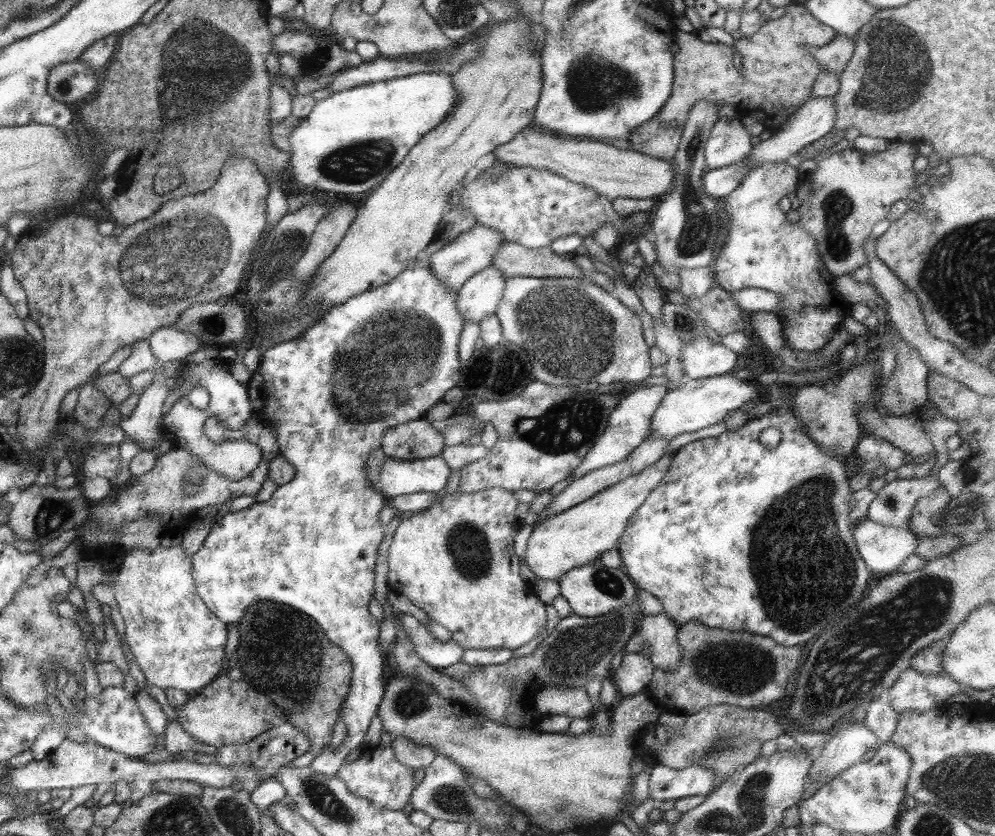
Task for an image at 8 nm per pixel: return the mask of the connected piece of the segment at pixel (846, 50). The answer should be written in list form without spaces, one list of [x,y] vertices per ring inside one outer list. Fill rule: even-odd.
[[[836,34],[833,40],[823,46],[809,47],[808,53],[812,56],[813,63],[818,66],[820,72],[830,72],[839,76],[850,59],[853,49],[853,40]]]

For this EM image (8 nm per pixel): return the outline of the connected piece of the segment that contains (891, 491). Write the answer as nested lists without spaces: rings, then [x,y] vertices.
[[[937,475],[894,479],[875,492],[867,507],[866,518],[885,526],[910,530],[909,517],[915,501],[937,487],[941,487]]]

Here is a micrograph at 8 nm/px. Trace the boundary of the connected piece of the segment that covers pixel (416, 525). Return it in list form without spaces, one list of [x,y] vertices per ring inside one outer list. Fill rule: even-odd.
[[[484,488],[483,490],[463,494],[454,492],[446,494],[435,501],[431,506],[418,513],[404,516],[395,529],[391,543],[387,549],[387,585],[392,592],[406,598],[415,608],[423,610],[427,614],[429,621],[445,628],[450,632],[450,640],[458,644],[462,649],[502,649],[515,650],[523,644],[527,644],[531,638],[535,638],[541,628],[546,624],[546,614],[543,605],[531,590],[531,587],[523,582],[519,576],[519,559],[513,553],[512,540],[515,533],[520,528],[522,521],[515,516],[517,501],[513,497],[513,492],[502,488]]]

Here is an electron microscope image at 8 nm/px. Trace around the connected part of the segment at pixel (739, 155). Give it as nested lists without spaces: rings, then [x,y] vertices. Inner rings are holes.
[[[738,116],[715,121],[703,145],[705,166],[714,169],[745,160],[753,148],[751,138]]]

